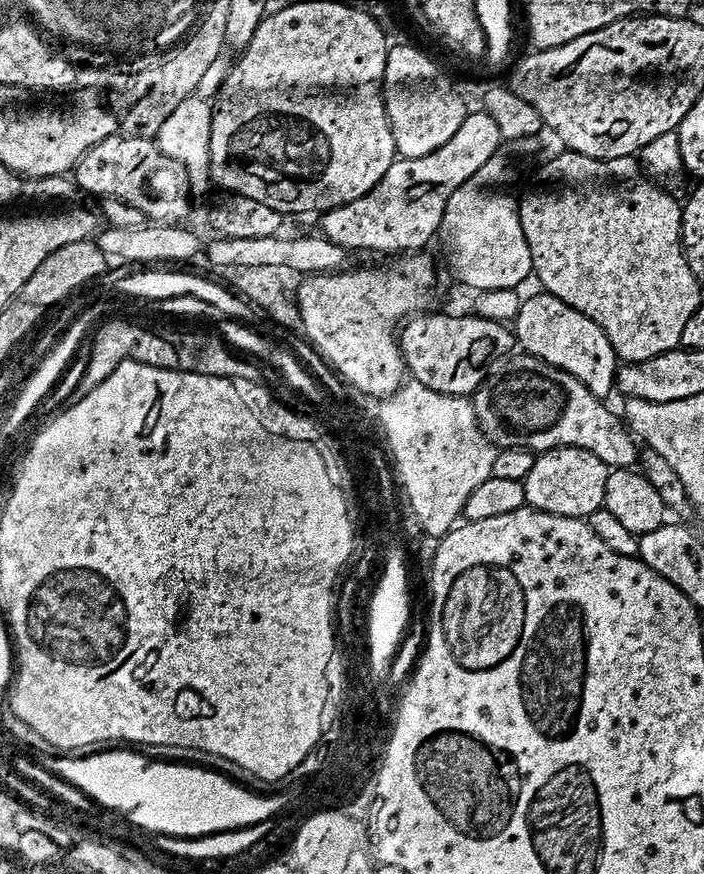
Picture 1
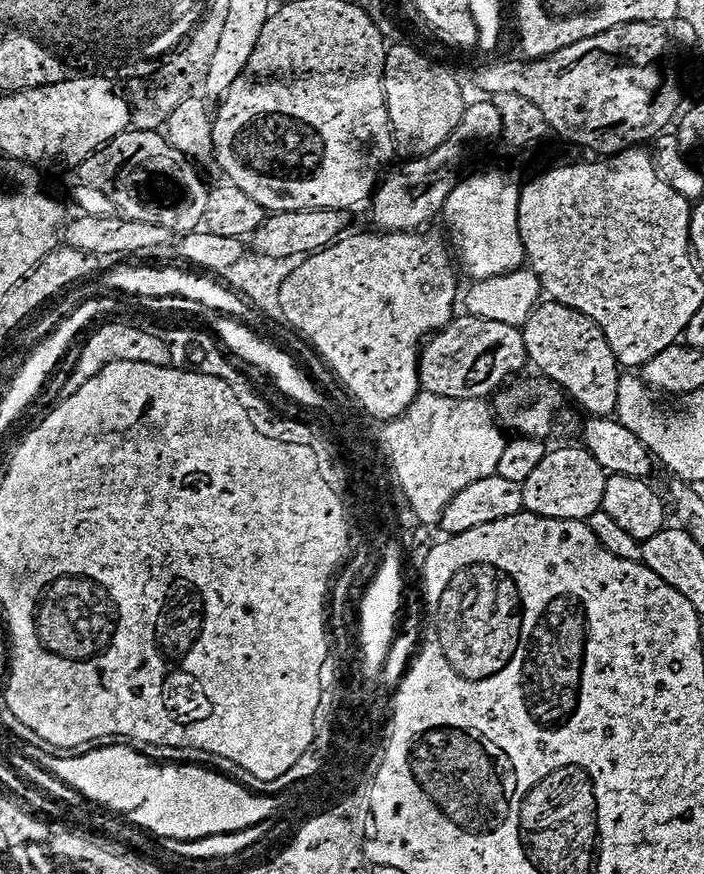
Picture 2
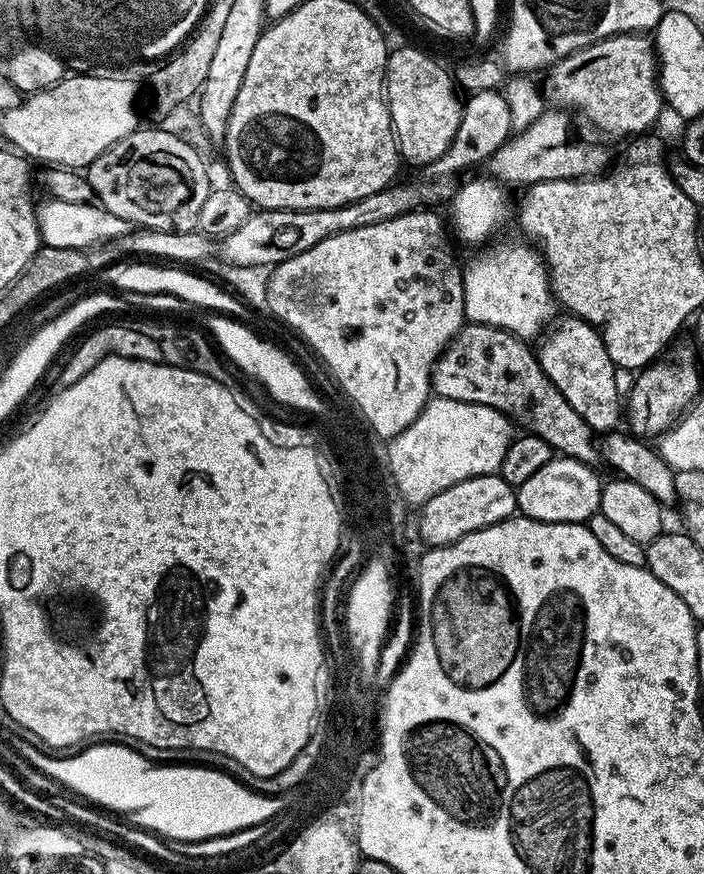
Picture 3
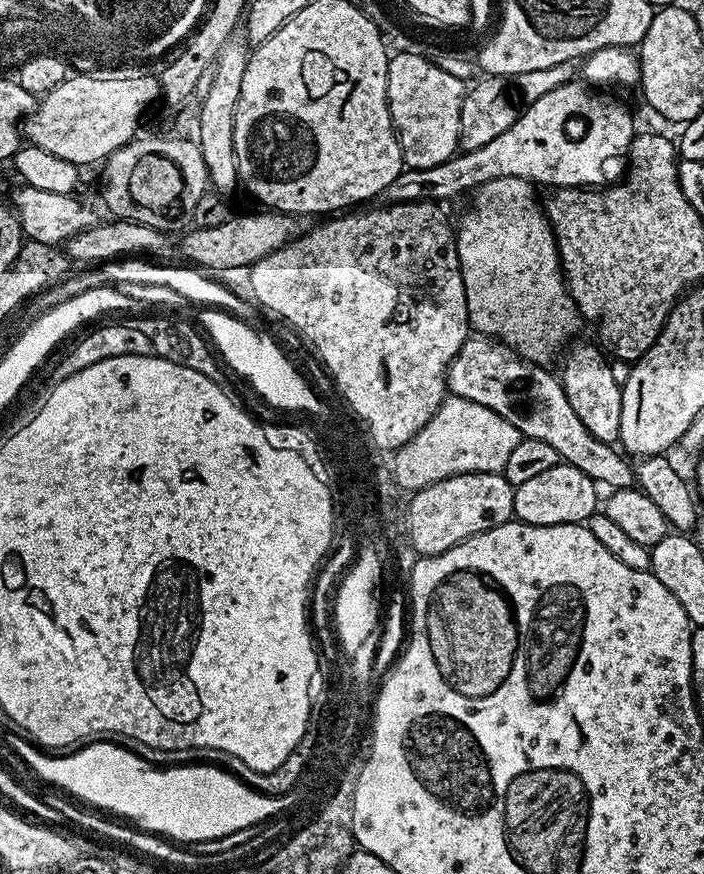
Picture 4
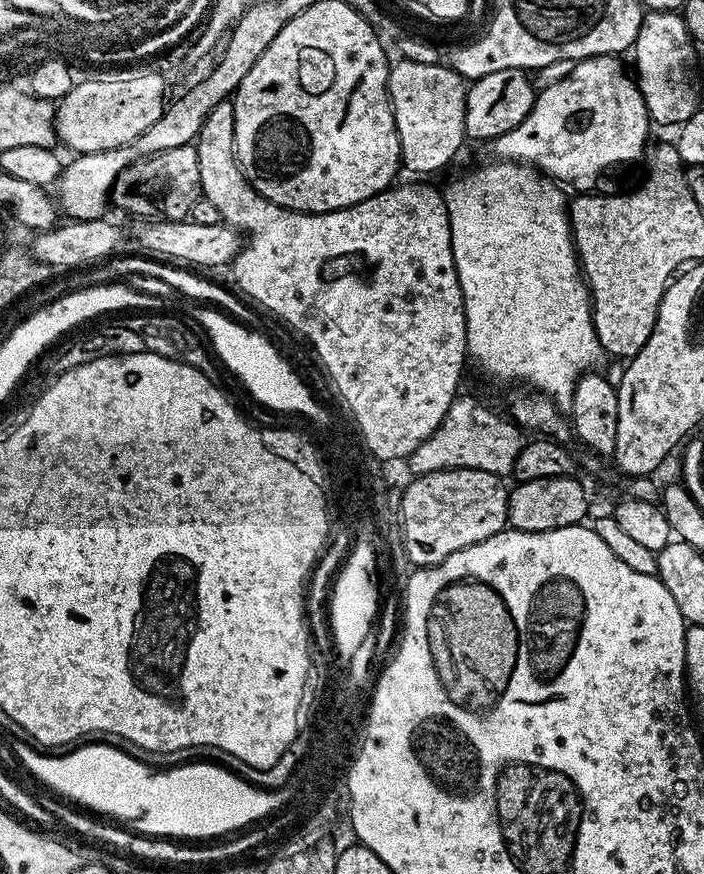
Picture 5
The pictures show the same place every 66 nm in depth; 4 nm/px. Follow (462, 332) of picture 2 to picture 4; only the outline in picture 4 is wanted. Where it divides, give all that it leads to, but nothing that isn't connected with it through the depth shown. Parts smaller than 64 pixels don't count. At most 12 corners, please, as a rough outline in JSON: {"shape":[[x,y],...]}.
{"shape":[[472,334],[447,391],[608,490],[635,467],[598,442],[547,367]]}

